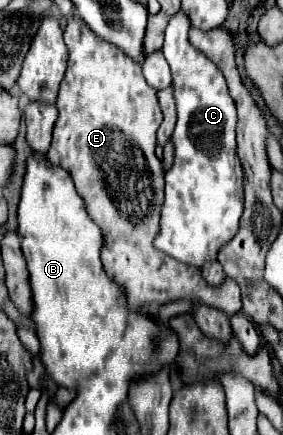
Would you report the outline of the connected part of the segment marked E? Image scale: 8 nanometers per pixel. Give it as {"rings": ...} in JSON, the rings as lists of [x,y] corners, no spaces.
{"rings":[[[66,19],[64,41],[70,51],[68,69],[60,83],[56,107],[58,119],[54,125],[54,139],[48,149],[50,163],[66,169],[76,185],[78,195],[82,195],[88,215],[100,225],[104,235],[102,263],[110,279],[122,285],[128,293],[128,305],[138,309],[148,301],[154,305],[166,305],[170,301],[202,301],[210,307],[222,309],[228,315],[234,315],[242,309],[242,291],[238,283],[230,277],[224,279],[222,287],[210,287],[200,275],[198,267],[186,267],[170,255],[162,255],[154,249],[154,235],[158,235],[158,215],[162,211],[164,199],[164,171],[162,163],[156,157],[156,131],[162,123],[162,111],[158,103],[158,91],[150,87],[142,75],[138,63],[130,61],[114,45],[98,39],[82,19]]]}

